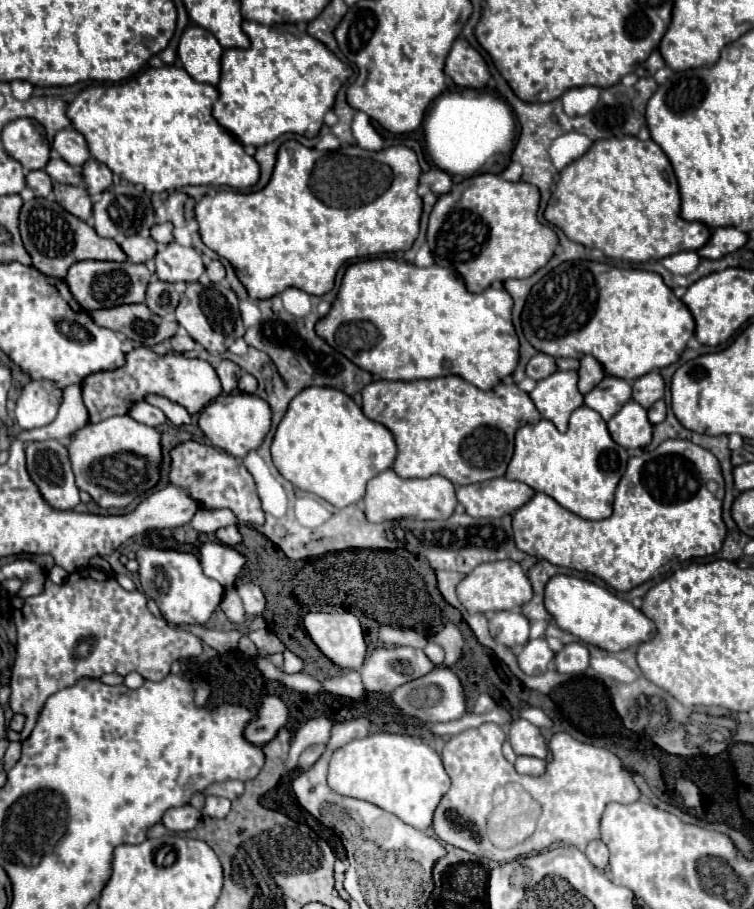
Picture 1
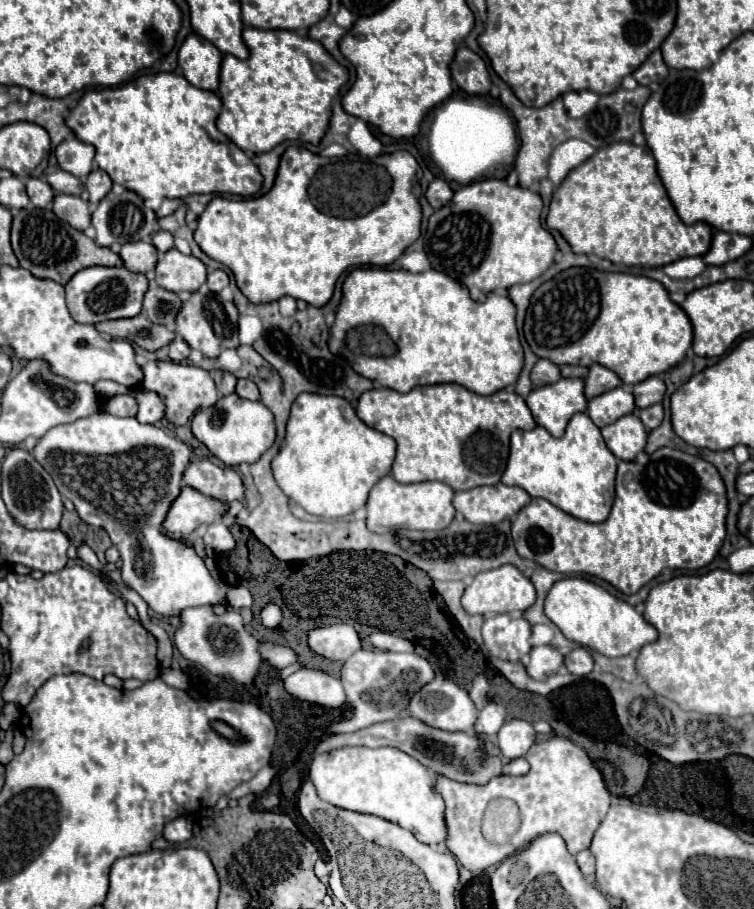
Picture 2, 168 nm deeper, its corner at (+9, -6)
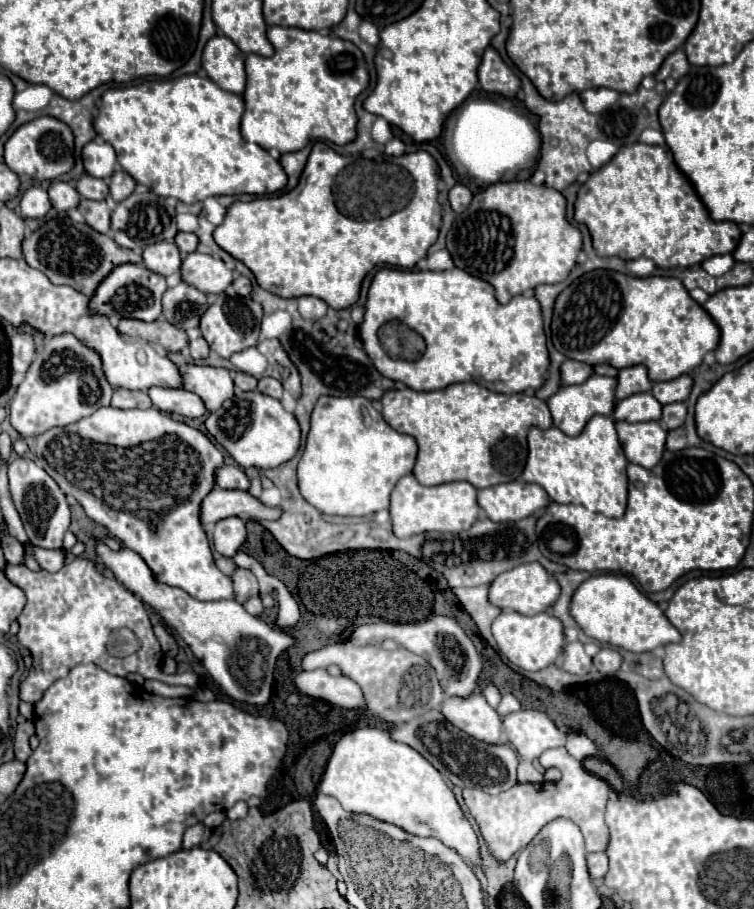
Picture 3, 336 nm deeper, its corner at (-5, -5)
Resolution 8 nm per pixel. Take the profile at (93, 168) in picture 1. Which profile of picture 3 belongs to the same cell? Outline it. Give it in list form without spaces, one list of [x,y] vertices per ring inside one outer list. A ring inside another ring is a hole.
[[[118,169],[110,179],[108,179],[108,187],[110,187],[110,197],[114,201],[122,201],[126,199],[126,195],[132,193],[132,189],[136,187],[136,181],[122,169]]]

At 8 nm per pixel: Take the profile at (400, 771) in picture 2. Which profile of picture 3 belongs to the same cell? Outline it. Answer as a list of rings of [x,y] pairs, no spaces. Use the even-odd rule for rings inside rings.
[[[362,727],[356,731],[346,733],[332,751],[332,757],[326,765],[324,777],[318,785],[318,791],[324,795],[332,795],[340,801],[340,805],[346,811],[352,813],[366,813],[376,819],[394,823],[402,827],[404,831],[418,835],[418,837],[436,837],[440,839],[446,847],[456,849],[464,859],[470,859],[472,863],[480,863],[478,859],[478,837],[470,825],[470,821],[464,817],[452,789],[440,775],[436,767],[432,767],[418,751],[414,751],[410,745],[392,741],[388,731],[376,729],[376,727]]]

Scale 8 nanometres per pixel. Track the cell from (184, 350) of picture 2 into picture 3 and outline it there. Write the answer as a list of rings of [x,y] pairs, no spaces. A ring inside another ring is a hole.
[[[202,337],[190,341],[190,355],[192,355],[194,359],[204,359],[204,357],[208,357],[208,343],[206,343]]]

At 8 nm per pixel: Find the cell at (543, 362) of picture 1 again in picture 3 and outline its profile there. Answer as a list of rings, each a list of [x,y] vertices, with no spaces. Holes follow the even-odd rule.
[[[566,359],[560,365],[560,379],[566,385],[574,385],[574,383],[584,383],[588,377],[592,375],[592,367],[586,363],[578,363],[572,359]]]

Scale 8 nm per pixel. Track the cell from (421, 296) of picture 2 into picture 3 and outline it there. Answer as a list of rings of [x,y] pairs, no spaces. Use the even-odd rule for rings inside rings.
[[[384,267],[372,279],[364,309],[364,321],[360,323],[358,333],[372,365],[384,377],[402,381],[414,391],[436,391],[452,383],[474,381],[490,391],[510,395],[522,393],[528,387],[538,389],[544,383],[544,373],[550,361],[540,303],[534,297],[516,295],[510,303],[500,305],[490,283],[456,267],[440,273]]]

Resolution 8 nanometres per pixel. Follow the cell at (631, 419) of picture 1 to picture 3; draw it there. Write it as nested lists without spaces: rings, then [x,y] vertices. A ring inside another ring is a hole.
[[[616,421],[616,431],[630,463],[650,469],[660,461],[666,443],[666,431],[658,421]]]

